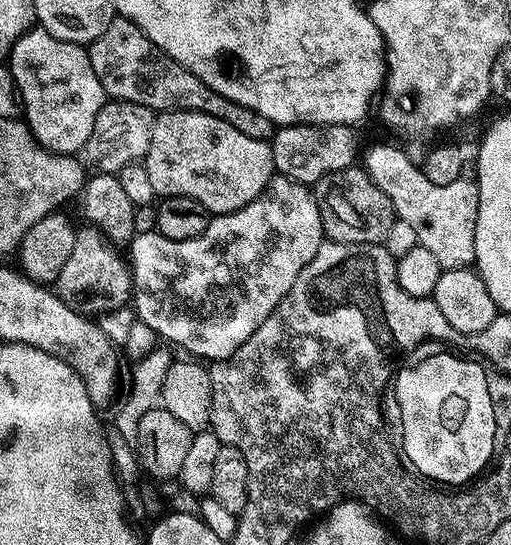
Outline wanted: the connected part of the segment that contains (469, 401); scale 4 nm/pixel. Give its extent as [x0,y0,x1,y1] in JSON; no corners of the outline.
[394,352,495,488]

